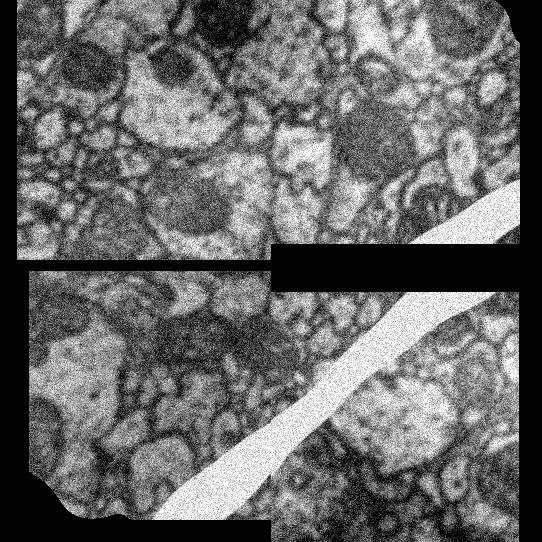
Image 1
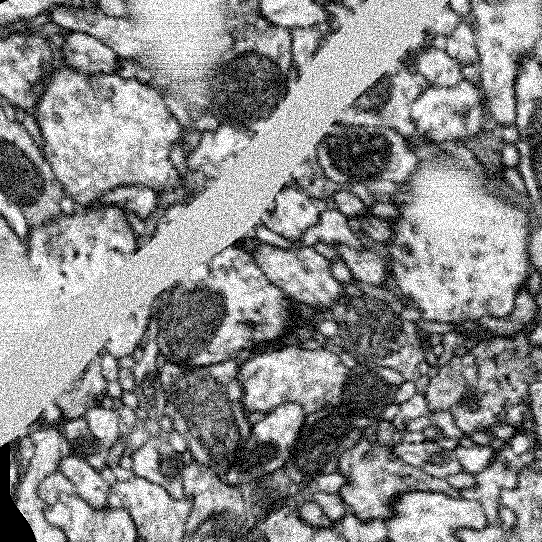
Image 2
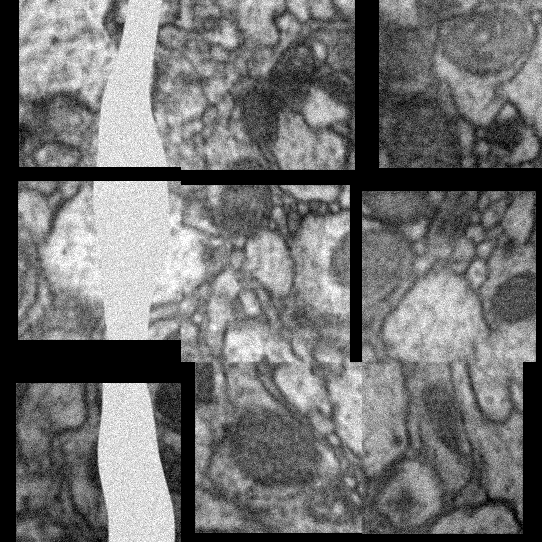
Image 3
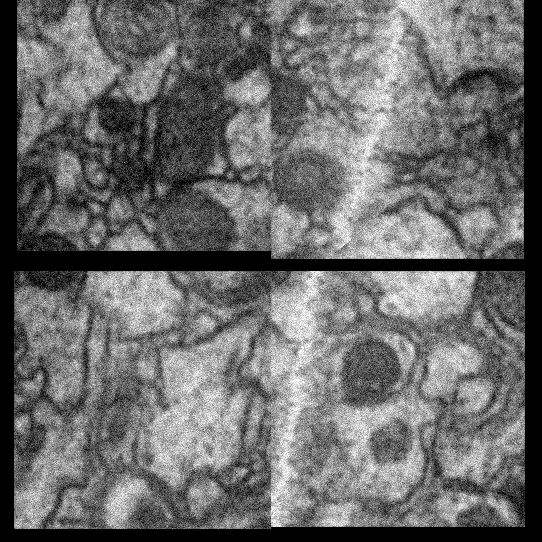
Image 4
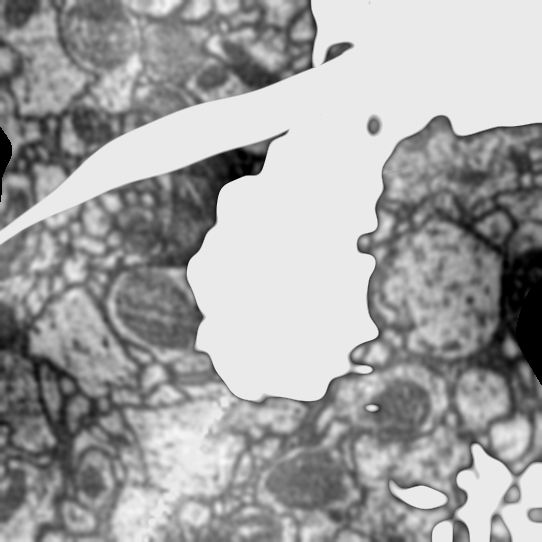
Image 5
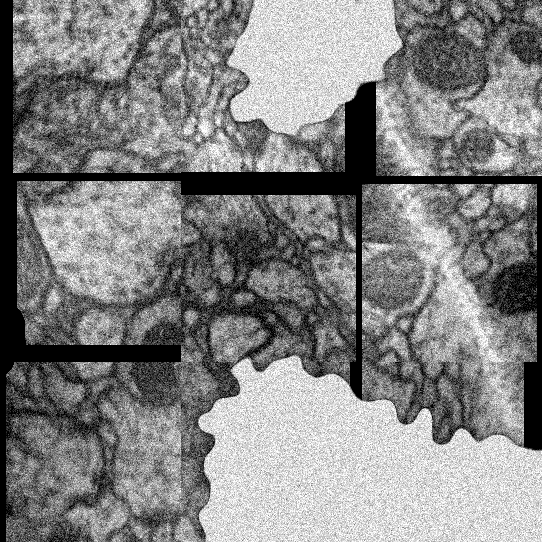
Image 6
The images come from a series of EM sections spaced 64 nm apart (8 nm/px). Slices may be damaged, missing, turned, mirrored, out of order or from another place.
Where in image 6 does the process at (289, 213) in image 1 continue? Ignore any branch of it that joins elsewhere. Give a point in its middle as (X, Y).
(235, 335)

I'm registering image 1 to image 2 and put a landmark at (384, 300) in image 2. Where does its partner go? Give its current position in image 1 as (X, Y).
(298, 358)

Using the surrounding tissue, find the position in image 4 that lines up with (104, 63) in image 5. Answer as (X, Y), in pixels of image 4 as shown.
(138, 51)

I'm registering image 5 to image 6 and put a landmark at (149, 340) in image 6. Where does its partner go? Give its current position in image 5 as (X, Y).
(420, 396)

